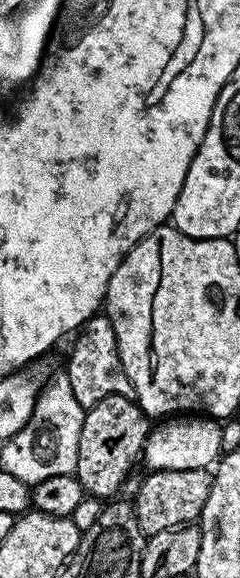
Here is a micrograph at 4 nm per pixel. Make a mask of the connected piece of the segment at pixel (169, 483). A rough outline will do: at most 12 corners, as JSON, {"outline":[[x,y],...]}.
{"outline":[[208,469],[148,471],[135,496],[144,537],[191,526]]}

